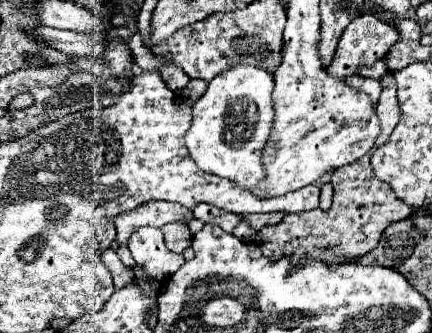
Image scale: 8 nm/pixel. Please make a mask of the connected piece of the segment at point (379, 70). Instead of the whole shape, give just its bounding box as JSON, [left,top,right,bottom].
[359,60,387,78]

